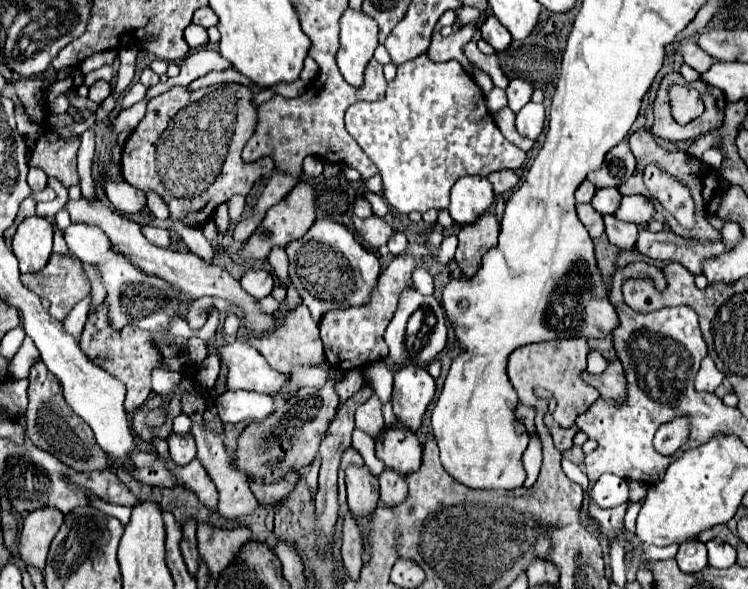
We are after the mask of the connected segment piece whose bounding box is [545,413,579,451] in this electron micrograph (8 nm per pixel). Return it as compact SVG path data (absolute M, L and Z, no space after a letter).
M545 413L545 425L549 427L549 431L551 431L551 435L553 435L553 441L555 441L555 447L557 447L559 451L567 451L567 449L573 445L573 435L579 431L575 425L573 425L573 427L567 427L567 429L559 427L559 425L553 421L551 413Z

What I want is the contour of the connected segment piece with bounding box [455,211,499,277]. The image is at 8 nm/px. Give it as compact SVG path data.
M483 213L473 225L463 225L459 231L459 245L455 261L465 277L471 277L481 263L481 257L497 243L499 221L493 213Z

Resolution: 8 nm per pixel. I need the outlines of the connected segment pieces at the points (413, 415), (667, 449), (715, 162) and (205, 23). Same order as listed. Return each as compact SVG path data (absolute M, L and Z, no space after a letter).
M409 363L395 371L391 403L395 415L405 423L405 427L409 427L411 431L419 429L433 393L435 381L425 367Z
M677 415L669 423L661 425L655 433L655 449L663 455L673 455L677 449L681 449L691 433L691 421L687 415Z
M707 149L707 151L703 153L703 157L701 157L701 159L703 159L703 163L707 163L709 167L719 169L723 155L721 155L721 151L719 151L719 149Z
M201 7L201 9L197 9L195 15L193 15L193 23L209 29L209 27L217 25L217 15L211 11L211 7Z

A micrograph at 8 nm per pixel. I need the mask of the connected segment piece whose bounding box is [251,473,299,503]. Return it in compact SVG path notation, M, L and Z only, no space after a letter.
M289 473L285 479L281 479L279 483L273 483L273 485L265 485L265 483L253 483L251 489L255 493L255 497L261 501L261 503L275 503L275 501L281 501L283 497L287 497L293 489L293 485L297 483L299 475L297 473Z

